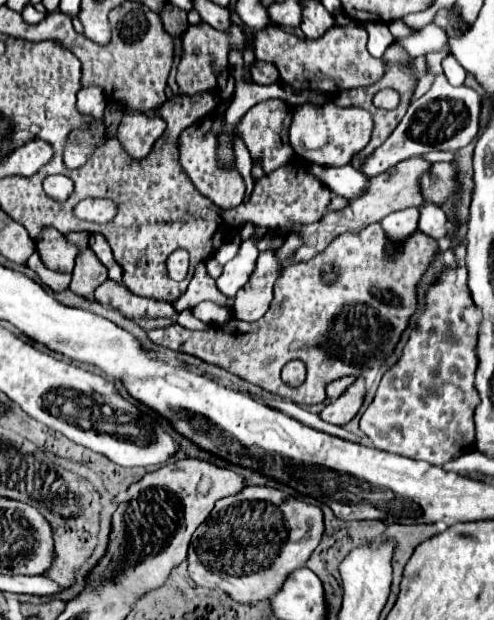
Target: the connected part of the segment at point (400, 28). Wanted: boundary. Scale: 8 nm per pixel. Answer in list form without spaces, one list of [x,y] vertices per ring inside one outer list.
[[[395,20],[395,22],[391,22],[389,24],[389,30],[391,30],[391,34],[395,36],[395,38],[401,38],[401,36],[409,36],[409,34],[413,34],[415,32],[415,28],[409,28],[405,22],[401,22],[401,20]]]

